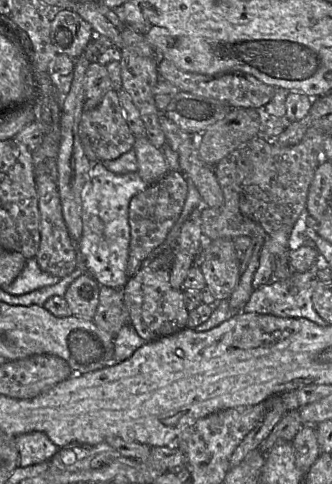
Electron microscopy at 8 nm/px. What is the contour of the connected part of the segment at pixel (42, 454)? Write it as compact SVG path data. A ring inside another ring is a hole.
M40 431L18 435L16 444L19 451L19 466L28 467L47 460L59 450L48 436Z

